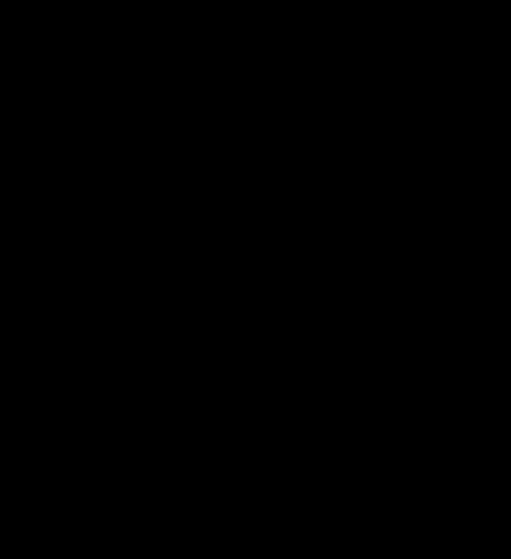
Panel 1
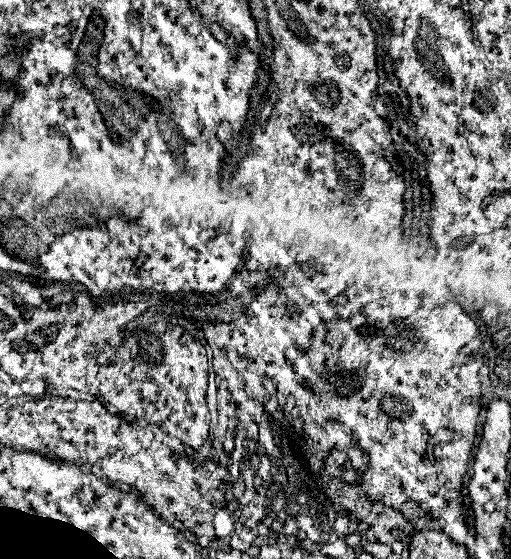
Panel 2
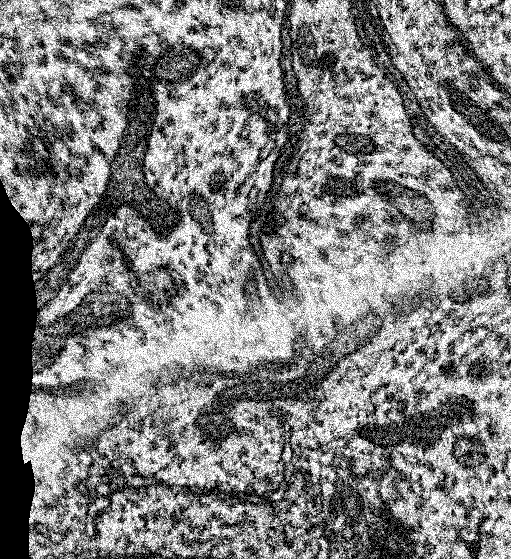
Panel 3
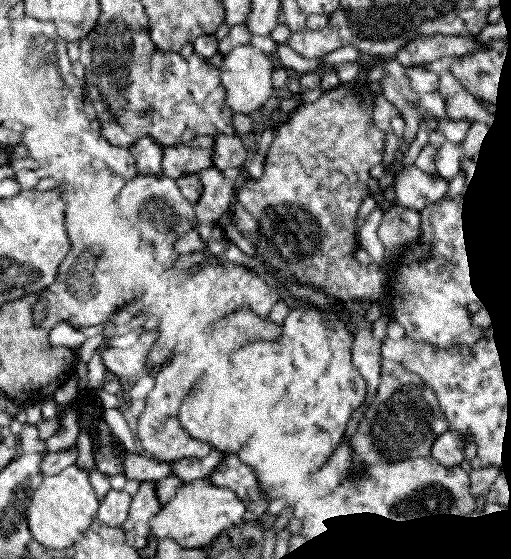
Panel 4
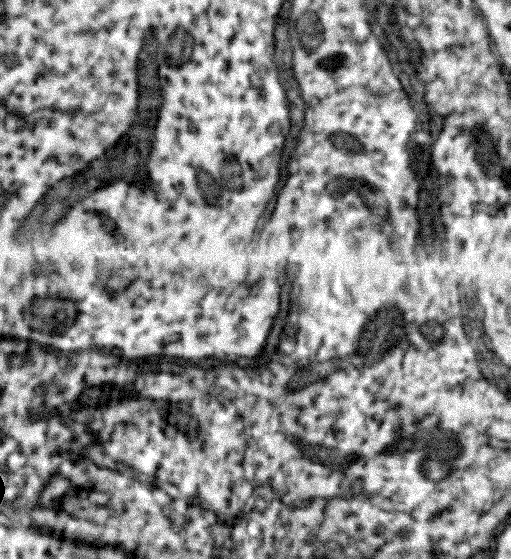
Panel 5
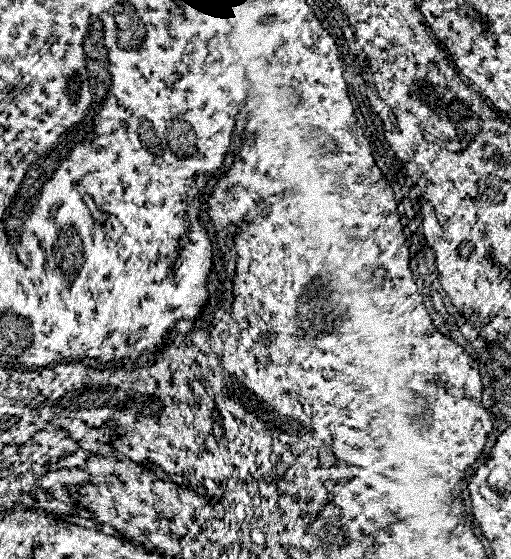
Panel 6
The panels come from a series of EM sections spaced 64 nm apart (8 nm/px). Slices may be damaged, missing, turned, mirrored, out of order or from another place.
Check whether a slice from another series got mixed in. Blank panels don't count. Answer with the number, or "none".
4

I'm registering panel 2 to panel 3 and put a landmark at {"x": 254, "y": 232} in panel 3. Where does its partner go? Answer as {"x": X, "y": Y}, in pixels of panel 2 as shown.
{"x": 219, "y": 151}

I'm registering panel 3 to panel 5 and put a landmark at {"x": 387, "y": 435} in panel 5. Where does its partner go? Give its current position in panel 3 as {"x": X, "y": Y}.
{"x": 418, "y": 407}

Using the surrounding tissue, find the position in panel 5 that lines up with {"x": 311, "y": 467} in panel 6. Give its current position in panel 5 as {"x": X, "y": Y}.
{"x": 336, "y": 498}

